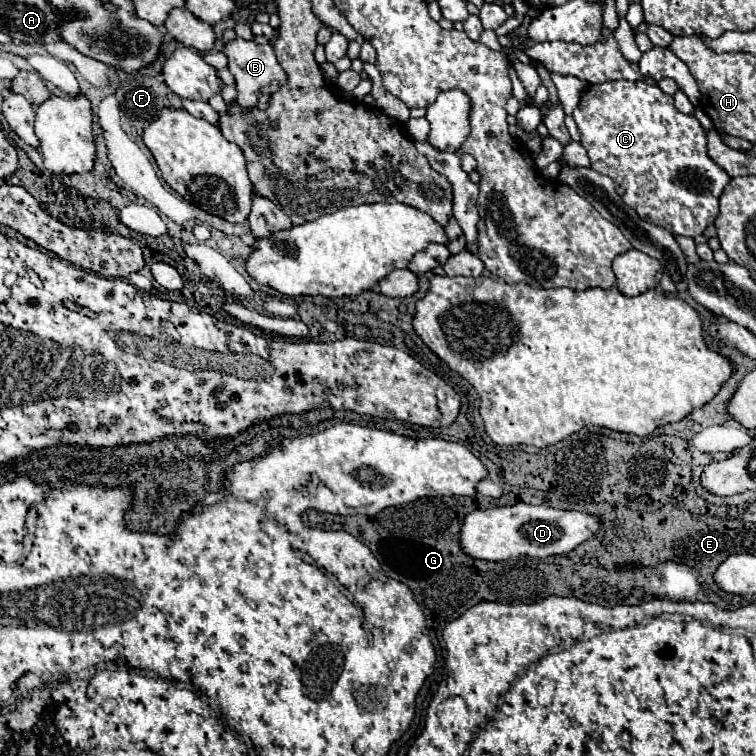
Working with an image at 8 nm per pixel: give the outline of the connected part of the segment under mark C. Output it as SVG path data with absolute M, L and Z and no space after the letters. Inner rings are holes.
M614 80L590 86L578 108L574 120L580 130L580 144L586 148L592 168L604 176L610 176L616 184L616 192L622 200L638 212L642 220L650 220L676 236L694 238L714 224L720 208L718 200L732 180L706 152L706 132L694 114L682 114L674 108L674 98L664 94L658 86L650 86L642 80Z

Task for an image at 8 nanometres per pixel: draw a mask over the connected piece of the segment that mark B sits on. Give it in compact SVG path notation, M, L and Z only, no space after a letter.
M234 38L224 44L222 52L228 58L228 70L236 78L236 90L238 90L238 104L242 108L252 108L256 106L260 94L274 94L284 82L286 82L286 72L282 72L282 66L276 60L272 44L258 44L256 40L244 40L244 38Z

